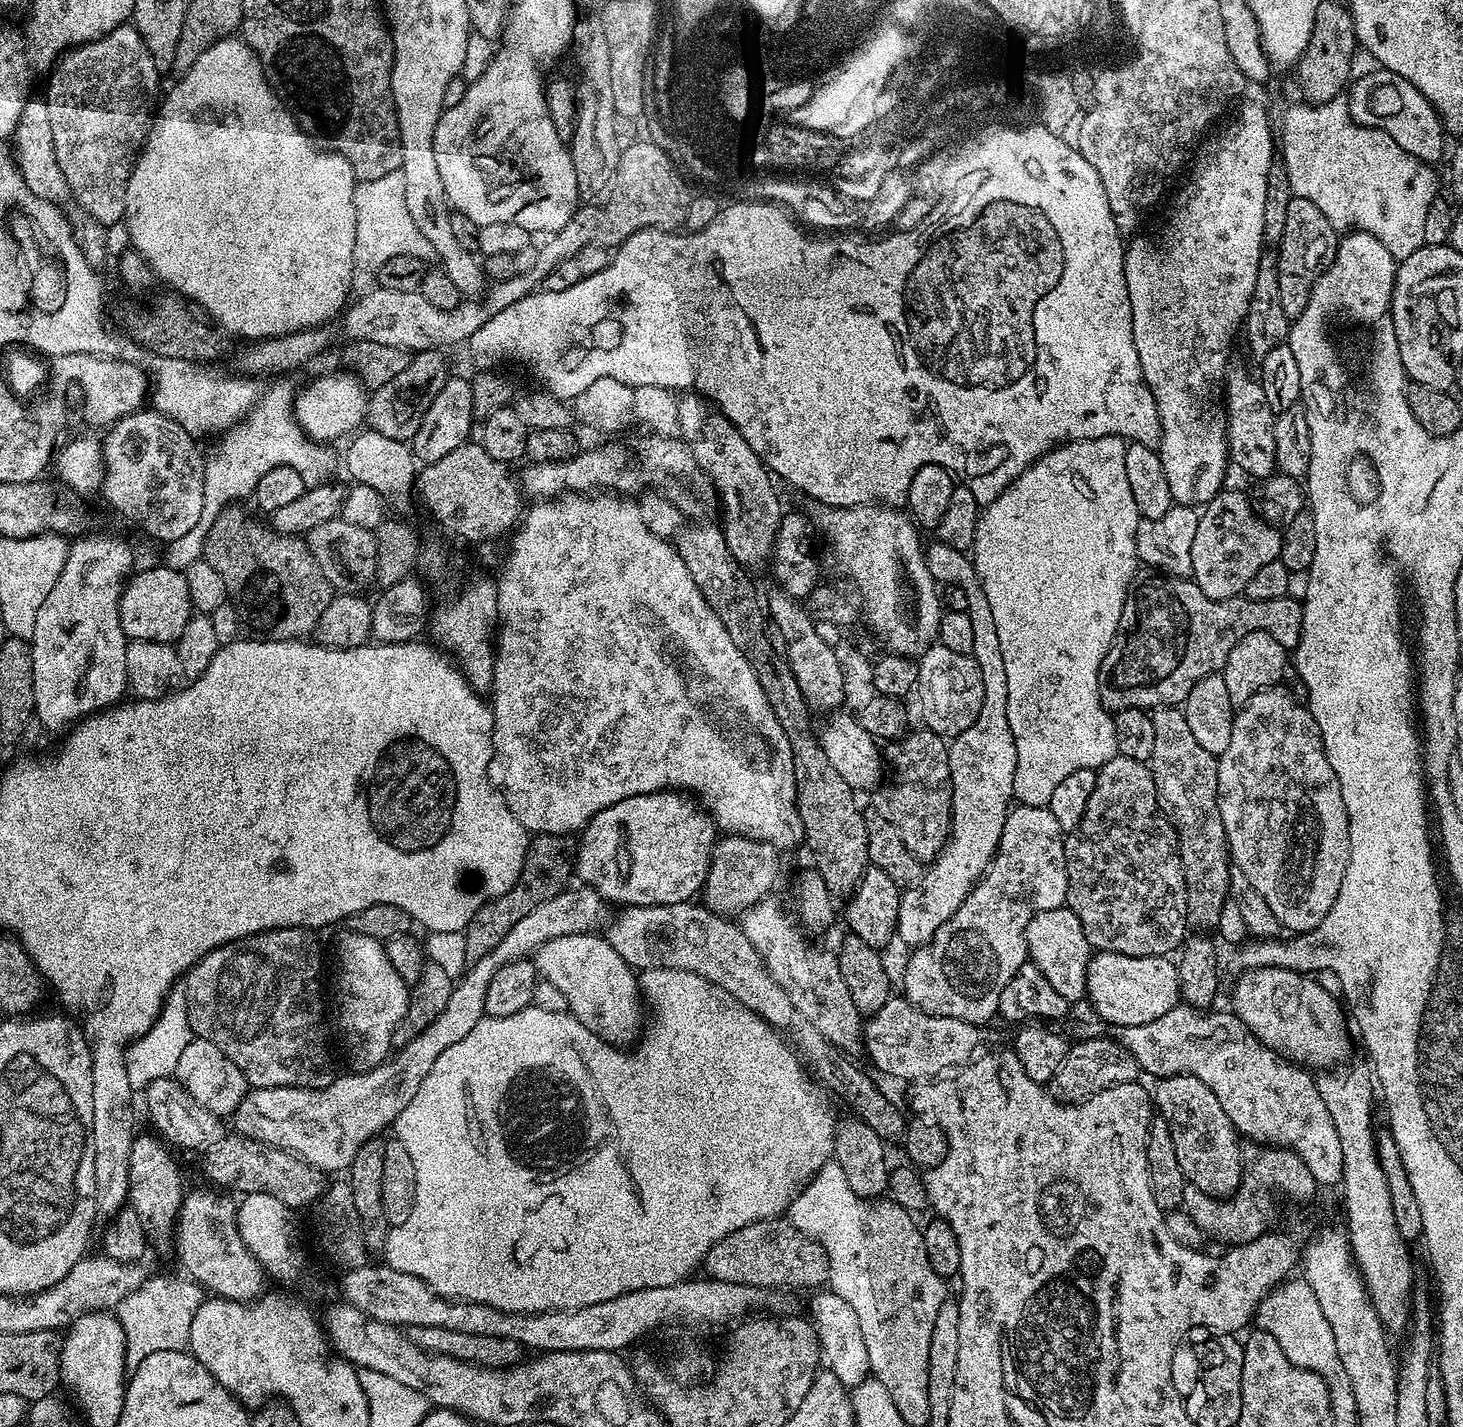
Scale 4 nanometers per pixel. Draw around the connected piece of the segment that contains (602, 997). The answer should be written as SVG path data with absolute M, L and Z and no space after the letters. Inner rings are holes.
M583 932L554 938L536 949L534 963L539 979L554 982L554 986L562 990L568 1012L599 1040L628 1046L632 1039L635 1041L641 1035L642 989L637 973L603 935Z

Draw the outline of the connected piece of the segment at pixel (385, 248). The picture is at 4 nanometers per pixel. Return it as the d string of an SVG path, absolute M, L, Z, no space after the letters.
M400 172L382 174L382 178L362 180L354 190L354 210L356 211L356 229L354 230L355 267L364 269L366 266L390 261L401 252L416 253L425 256L432 247L430 242L414 226L414 218L410 218L410 210L406 210L406 182Z

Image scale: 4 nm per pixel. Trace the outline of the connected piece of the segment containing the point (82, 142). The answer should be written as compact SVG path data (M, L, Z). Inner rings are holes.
M127 23L110 30L98 40L65 52L47 77L46 103L50 110L50 131L54 134L58 166L62 166L71 199L76 199L88 211L87 215L101 226L119 225L124 219L128 179L158 108L161 95L159 70L158 61L150 54L136 27Z

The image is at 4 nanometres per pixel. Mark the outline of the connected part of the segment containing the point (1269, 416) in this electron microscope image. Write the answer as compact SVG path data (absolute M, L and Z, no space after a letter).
M1229 367L1226 383L1222 388L1226 397L1226 415L1228 417L1228 453L1233 465L1236 464L1256 482L1263 482L1277 471L1276 447L1272 425L1277 413L1273 412L1270 402L1266 402L1266 390L1262 390L1259 379L1244 368Z

